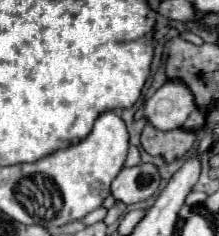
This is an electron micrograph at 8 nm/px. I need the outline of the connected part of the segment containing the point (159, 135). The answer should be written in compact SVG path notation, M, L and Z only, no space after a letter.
M146 125L142 131L142 147L150 155L162 155L166 161L186 155L194 145L196 133L176 129L176 131L156 131L152 125Z

